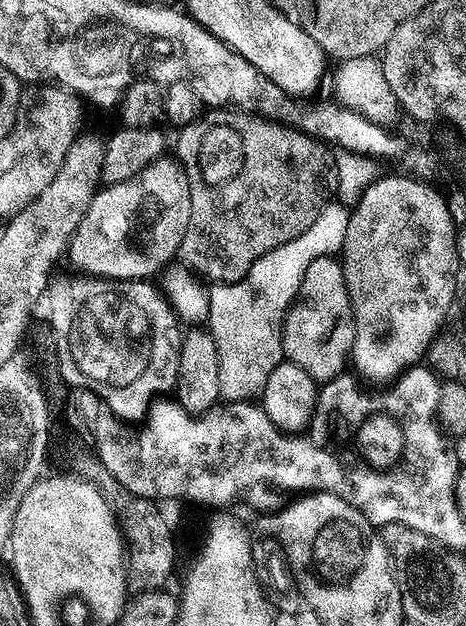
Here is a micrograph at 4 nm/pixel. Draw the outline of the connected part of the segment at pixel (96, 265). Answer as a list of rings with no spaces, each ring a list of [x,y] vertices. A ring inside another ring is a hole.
[[[162,156],[138,176],[130,180],[115,182],[101,187],[82,218],[66,251],[73,268],[96,280],[145,281],[156,272],[161,273],[179,253],[182,236],[189,226],[191,185],[180,171],[179,166],[168,156]]]

